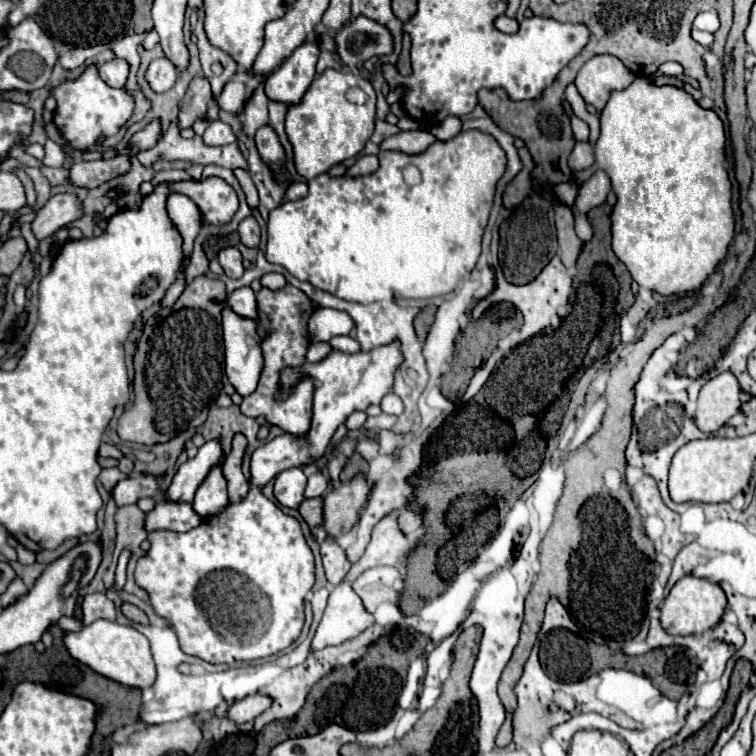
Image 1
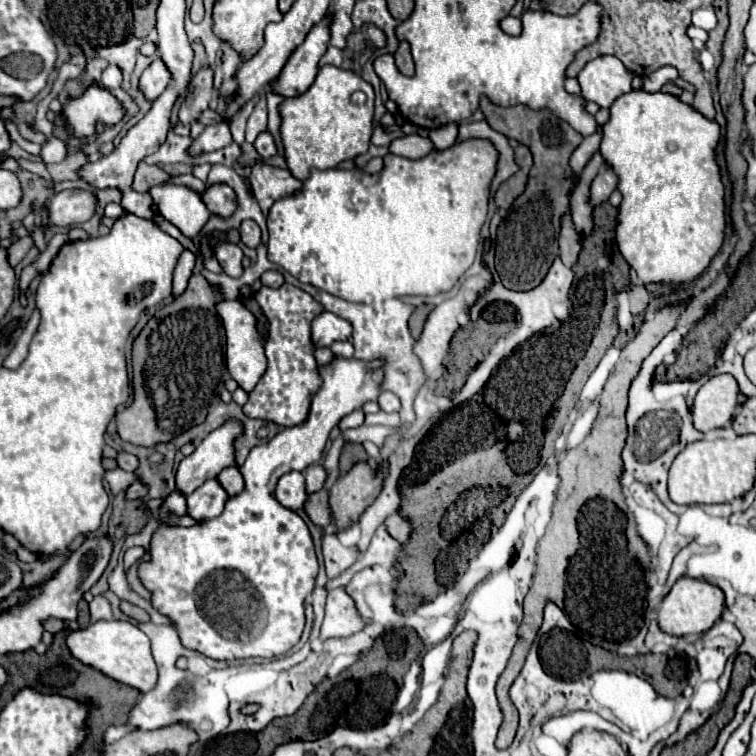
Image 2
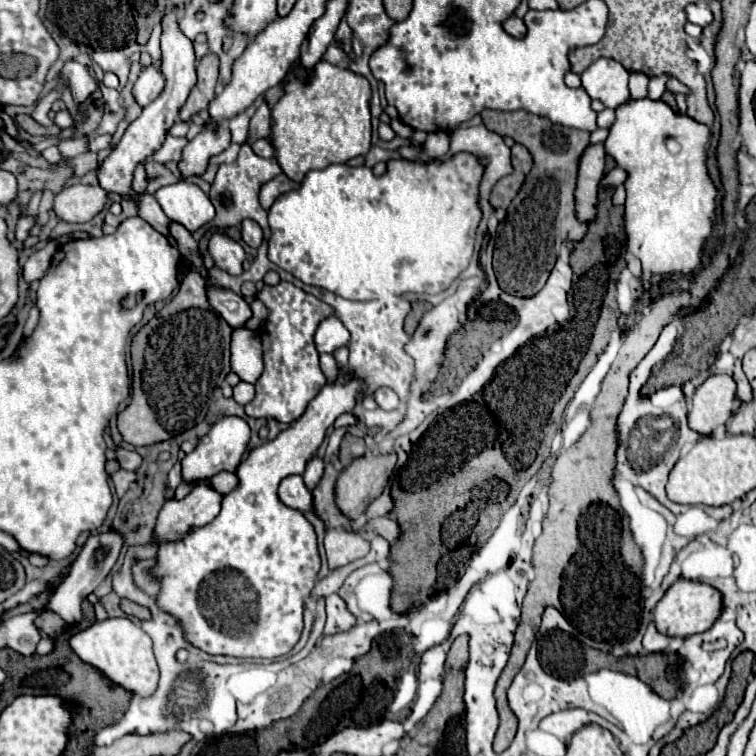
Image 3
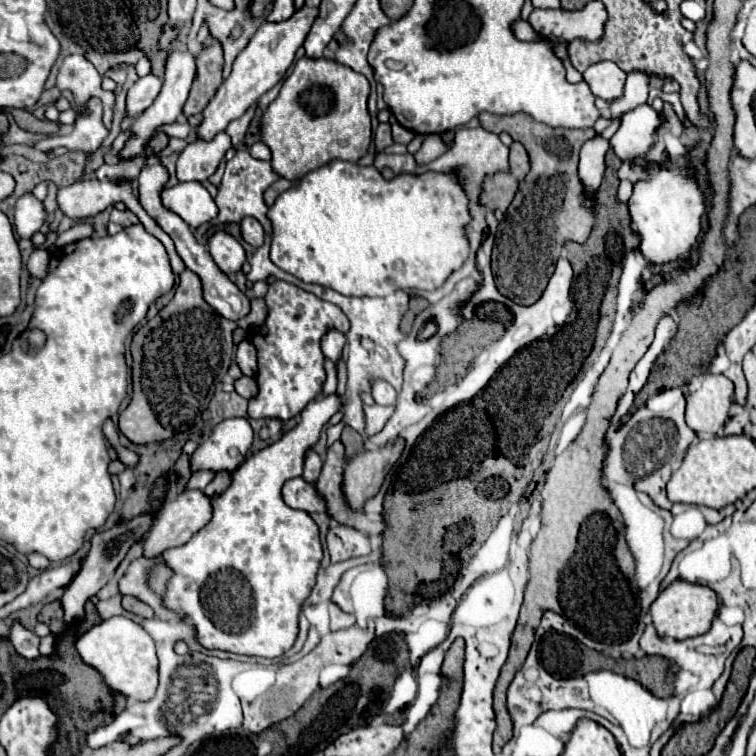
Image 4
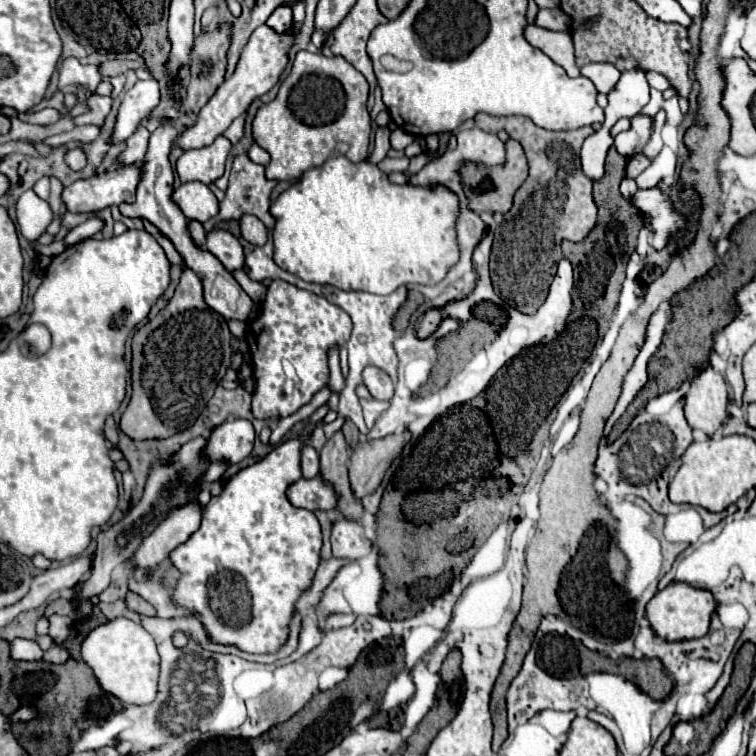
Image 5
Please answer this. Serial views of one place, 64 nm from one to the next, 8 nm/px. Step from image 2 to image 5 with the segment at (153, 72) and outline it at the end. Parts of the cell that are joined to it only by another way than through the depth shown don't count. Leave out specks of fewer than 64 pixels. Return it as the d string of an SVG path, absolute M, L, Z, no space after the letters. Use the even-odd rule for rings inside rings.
M154 78L138 80L124 96L124 102L118 112L118 120L114 126L112 140L126 140L152 112L152 108L160 102L160 84Z

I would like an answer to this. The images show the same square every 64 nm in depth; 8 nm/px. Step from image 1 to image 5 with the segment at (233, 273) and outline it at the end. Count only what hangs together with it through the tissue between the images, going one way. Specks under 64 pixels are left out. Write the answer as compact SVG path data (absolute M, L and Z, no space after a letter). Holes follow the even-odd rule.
M212 230L206 236L206 248L224 264L228 272L240 270L244 266L242 244L226 230Z

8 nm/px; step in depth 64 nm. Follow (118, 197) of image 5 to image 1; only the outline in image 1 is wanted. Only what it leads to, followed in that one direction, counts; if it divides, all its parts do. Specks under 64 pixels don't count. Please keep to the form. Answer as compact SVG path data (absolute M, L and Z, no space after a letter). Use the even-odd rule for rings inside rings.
M58 194L52 196L34 216L32 220L32 232L38 242L44 238L56 234L58 228L68 226L76 218L82 216L80 200L74 194Z

